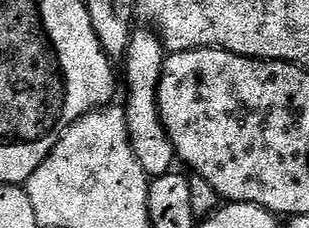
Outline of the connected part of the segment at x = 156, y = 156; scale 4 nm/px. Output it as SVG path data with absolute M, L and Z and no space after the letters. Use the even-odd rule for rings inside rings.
M138 25L127 44L127 52L123 59L123 65L125 65L123 90L124 86L126 90L123 109L125 111L127 136L131 144L131 152L135 156L135 160L139 160L143 172L148 174L150 179L170 173L175 166L173 145L167 136L167 130L163 128L157 104L159 80L161 79L166 57L167 51L165 45L161 43L159 35L150 29L148 25Z

